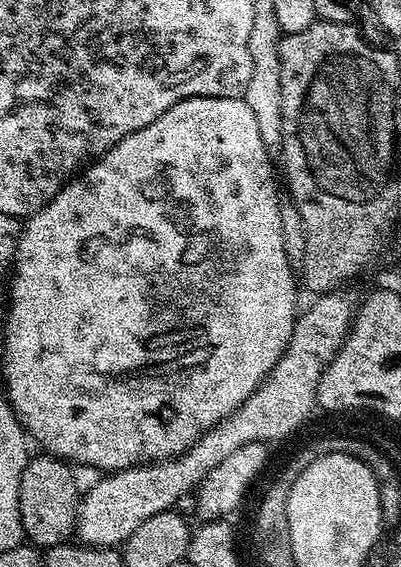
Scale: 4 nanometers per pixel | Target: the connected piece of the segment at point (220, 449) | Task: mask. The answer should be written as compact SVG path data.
M329 291L318 296L319 299L307 312L300 314L295 320L293 337L277 365L267 375L263 383L240 407L229 417L225 417L216 425L202 435L195 444L184 451L182 455L176 455L173 459L164 459L162 463L144 463L141 467L130 467L124 471L112 471L99 477L99 480L91 488L82 492L79 501L79 512L75 518L74 534L80 544L88 547L114 547L126 543L127 538L149 517L153 517L162 511L170 511L179 502L182 495L192 494L203 482L203 478L225 457L230 457L236 449L241 449L241 445L250 443L274 444L274 439L287 439L307 418L311 415L311 410L316 410L317 385L321 381L323 371L333 361L333 357L339 352L341 345L347 338L351 328L351 321L354 319L357 303L352 297L345 294L345 291Z

